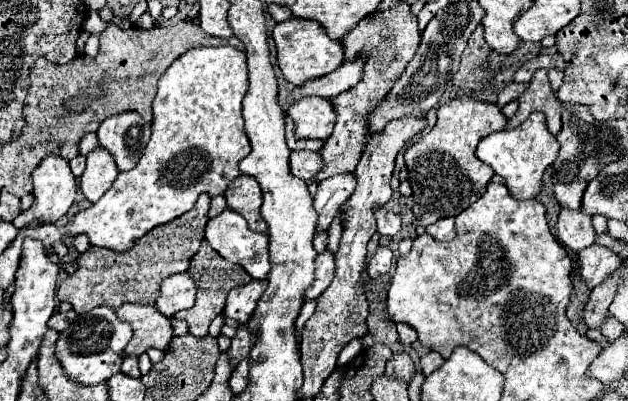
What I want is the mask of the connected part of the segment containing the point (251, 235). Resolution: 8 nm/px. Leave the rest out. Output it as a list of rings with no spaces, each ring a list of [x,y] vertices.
[[[226,209],[218,217],[210,219],[206,225],[206,241],[210,247],[224,257],[230,263],[238,263],[244,267],[244,271],[254,277],[254,279],[266,279],[270,273],[270,257],[268,257],[268,235],[266,233],[256,233],[248,229],[246,219],[242,219],[240,213],[234,213]]]

